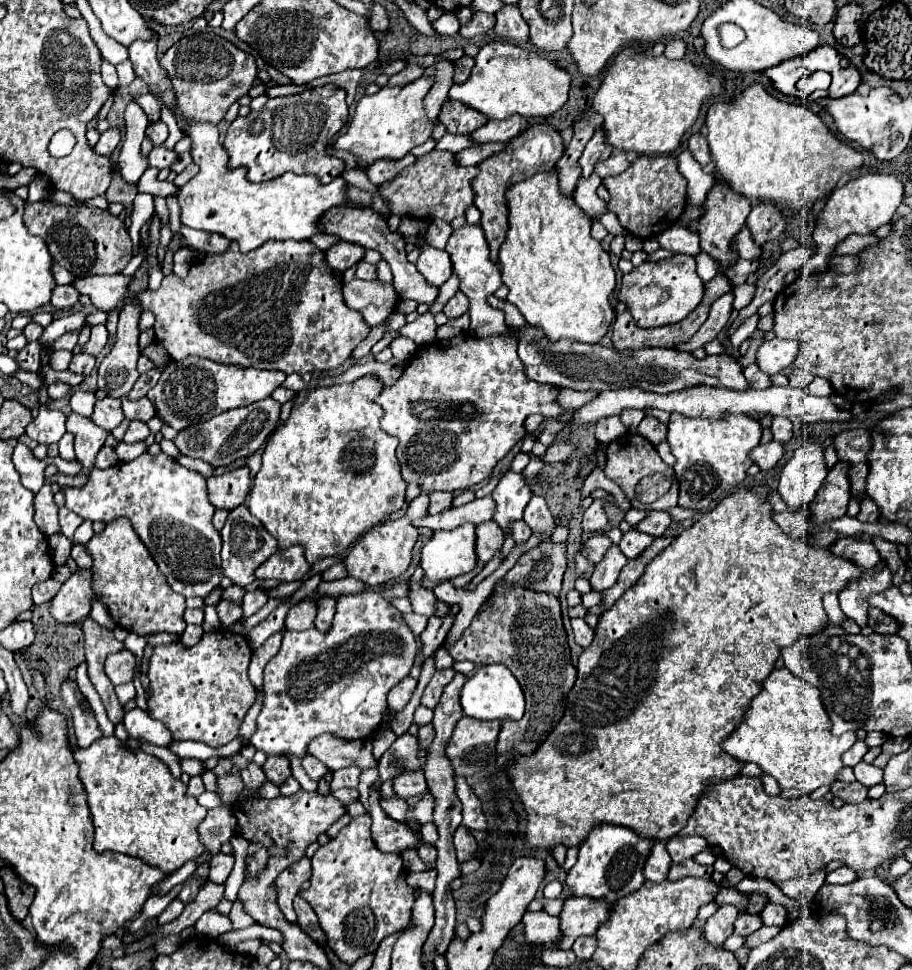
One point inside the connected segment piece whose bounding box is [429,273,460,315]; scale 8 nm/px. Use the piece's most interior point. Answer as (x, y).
(451, 286)

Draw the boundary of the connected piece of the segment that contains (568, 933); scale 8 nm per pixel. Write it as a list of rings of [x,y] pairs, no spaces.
[[[570,898],[564,904],[560,914],[562,920],[562,950],[568,950],[578,936],[590,936],[598,932],[598,926],[610,918],[614,902],[608,900],[588,900],[588,898]]]

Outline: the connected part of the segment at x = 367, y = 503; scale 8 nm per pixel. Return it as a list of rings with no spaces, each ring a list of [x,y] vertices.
[[[364,376],[352,384],[336,384],[336,386],[328,386],[328,388],[316,388],[314,392],[308,394],[308,400],[304,404],[300,404],[298,408],[292,410],[288,422],[278,430],[274,432],[274,436],[268,440],[266,444],[266,450],[262,454],[262,468],[260,472],[254,476],[254,482],[252,482],[252,492],[246,500],[250,512],[264,524],[264,528],[278,540],[278,550],[286,550],[290,546],[302,546],[304,548],[304,556],[310,564],[322,560],[322,558],[328,558],[328,556],[336,556],[336,554],[344,554],[348,552],[348,548],[352,548],[360,536],[364,532],[368,532],[370,528],[374,528],[376,524],[380,524],[382,520],[386,520],[392,512],[400,510],[402,504],[404,504],[404,492],[406,492],[406,484],[402,484],[402,478],[400,478],[400,464],[394,456],[394,450],[398,446],[398,440],[390,434],[386,434],[382,428],[380,428],[380,418],[382,418],[382,406],[376,402],[378,394],[380,394],[380,388],[382,384],[378,382],[376,376]]]

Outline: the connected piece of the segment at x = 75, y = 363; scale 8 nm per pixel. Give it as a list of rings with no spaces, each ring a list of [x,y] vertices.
[[[80,354],[80,356],[74,356],[72,362],[70,362],[70,372],[74,374],[82,374],[82,376],[90,376],[90,372],[94,370],[94,358],[88,356],[88,354]]]

